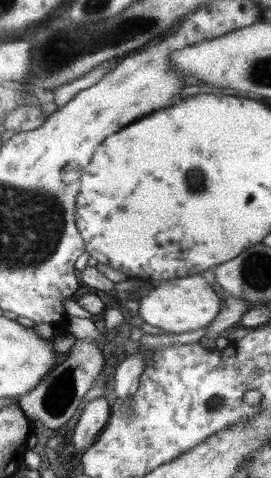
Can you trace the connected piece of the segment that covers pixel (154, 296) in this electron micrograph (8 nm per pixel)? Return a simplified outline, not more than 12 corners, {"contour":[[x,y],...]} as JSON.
{"contour":[[201,276],[139,298],[143,322],[181,334],[206,328],[221,299]]}

